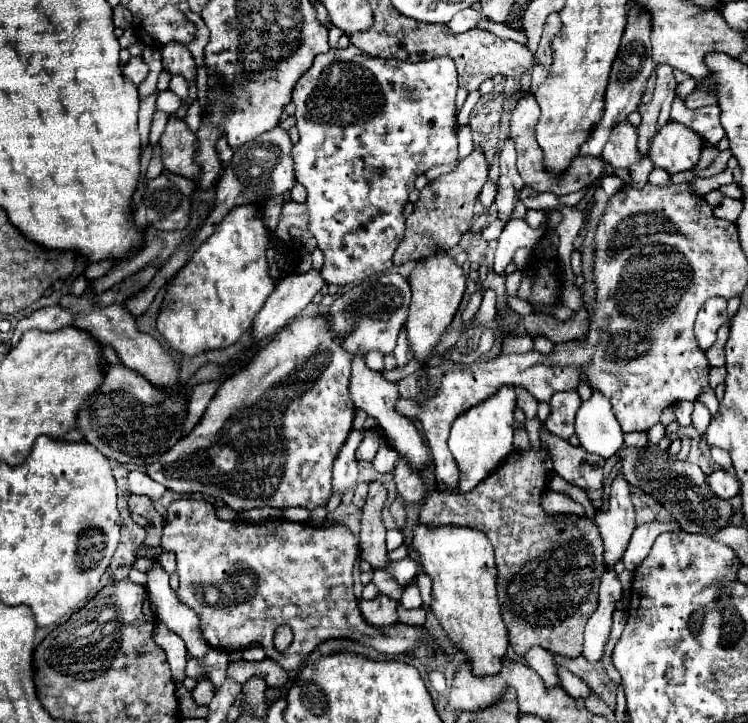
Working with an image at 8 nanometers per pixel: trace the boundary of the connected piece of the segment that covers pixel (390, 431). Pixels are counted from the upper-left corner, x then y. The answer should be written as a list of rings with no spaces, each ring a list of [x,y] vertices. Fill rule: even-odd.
[[[354,356],[354,360],[352,360],[350,396],[352,396],[354,406],[356,406],[358,410],[364,410],[368,416],[372,416],[372,418],[378,420],[378,426],[380,426],[382,432],[386,434],[390,446],[392,446],[394,450],[398,450],[400,454],[404,454],[414,470],[422,470],[422,468],[428,466],[432,461],[432,455],[424,445],[419,433],[416,432],[414,424],[412,424],[408,418],[400,416],[400,414],[394,410],[394,404],[396,404],[396,400],[400,398],[396,384],[388,382],[382,374],[370,370],[370,368],[364,364],[364,356]]]

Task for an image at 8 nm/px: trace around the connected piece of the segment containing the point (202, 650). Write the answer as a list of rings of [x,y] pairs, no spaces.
[[[158,558],[152,560],[150,570],[146,572],[146,590],[154,608],[154,614],[160,622],[168,626],[168,630],[176,632],[188,650],[188,658],[202,662],[206,658],[206,652],[210,650],[202,630],[200,620],[196,612],[192,612],[184,602],[180,602],[176,590],[168,582],[168,574],[158,562]]]

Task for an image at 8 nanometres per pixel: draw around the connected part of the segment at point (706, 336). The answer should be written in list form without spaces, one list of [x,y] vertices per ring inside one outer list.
[[[710,298],[700,308],[698,318],[696,318],[696,326],[694,326],[700,350],[708,350],[714,344],[716,332],[726,320],[728,320],[728,314],[726,314],[726,300],[724,298]]]

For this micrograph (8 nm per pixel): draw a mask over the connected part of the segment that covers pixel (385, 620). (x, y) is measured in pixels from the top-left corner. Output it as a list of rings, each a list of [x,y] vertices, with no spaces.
[[[378,594],[374,600],[362,600],[360,610],[362,610],[362,616],[374,626],[388,626],[398,622],[396,600],[384,594]]]

